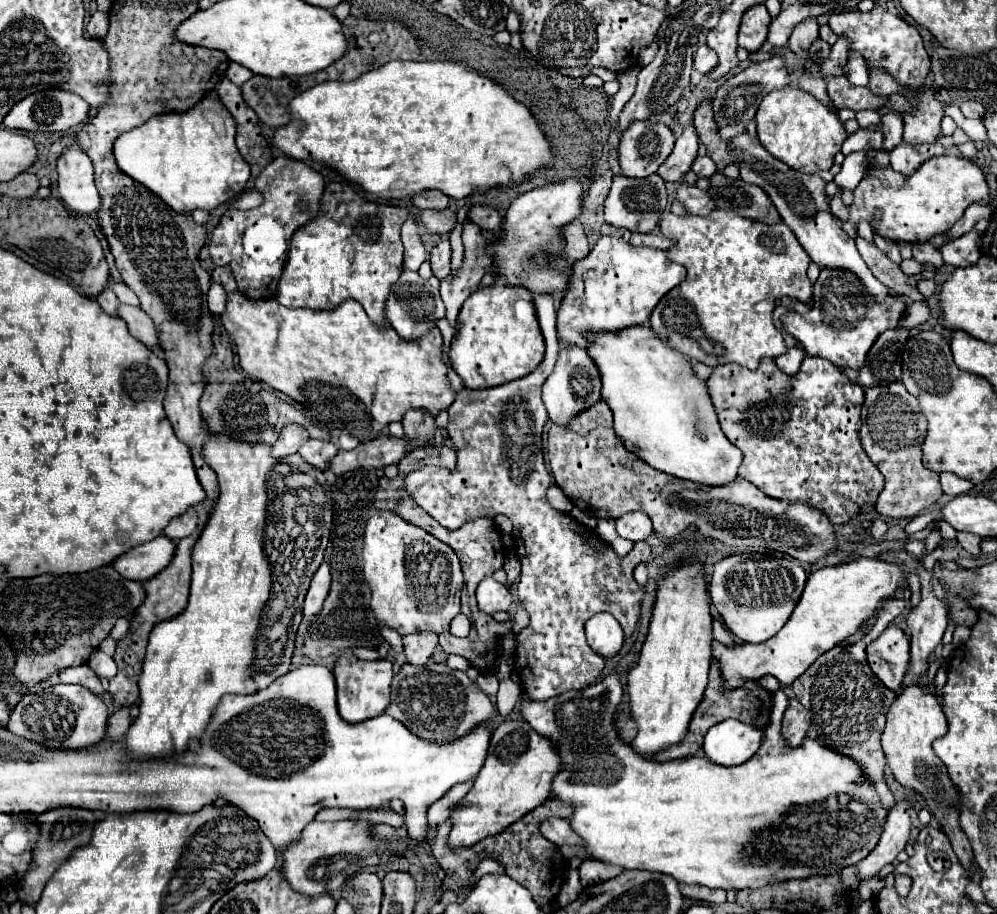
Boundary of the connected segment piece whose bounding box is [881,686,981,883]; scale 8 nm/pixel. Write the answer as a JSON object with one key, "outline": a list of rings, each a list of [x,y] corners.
{"outline":[[[907,686],[897,696],[893,706],[889,708],[881,744],[883,744],[883,752],[887,756],[887,766],[891,768],[895,780],[909,790],[919,792],[921,798],[925,798],[929,812],[935,816],[939,826],[945,830],[955,854],[961,858],[961,864],[965,866],[966,870],[969,870],[973,881],[979,883],[981,877],[972,862],[973,852],[971,852],[969,838],[965,836],[965,832],[959,826],[959,814],[961,814],[959,790],[951,782],[943,762],[933,752],[933,742],[945,734],[947,734],[947,720],[945,720],[945,714],[941,710],[941,704],[937,702],[937,698],[933,694],[923,692],[919,686]]]}

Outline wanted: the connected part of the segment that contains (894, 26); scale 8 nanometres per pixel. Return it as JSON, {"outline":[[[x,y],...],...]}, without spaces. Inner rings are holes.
{"outline":[[[875,6],[873,10],[866,13],[859,10],[832,13],[829,17],[829,26],[835,34],[851,38],[851,50],[861,52],[869,68],[881,66],[889,70],[901,84],[913,90],[919,90],[921,86],[925,86],[925,80],[931,74],[931,60],[925,52],[925,46],[917,28],[909,26],[901,16],[891,14],[881,6]]]}

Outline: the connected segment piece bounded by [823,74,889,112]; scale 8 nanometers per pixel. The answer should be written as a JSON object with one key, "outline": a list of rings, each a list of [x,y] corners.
{"outline":[[[823,74],[827,82],[827,94],[831,96],[837,110],[849,108],[853,112],[861,110],[881,110],[887,106],[889,96],[877,96],[869,90],[869,86],[853,86],[845,74],[829,76]]]}

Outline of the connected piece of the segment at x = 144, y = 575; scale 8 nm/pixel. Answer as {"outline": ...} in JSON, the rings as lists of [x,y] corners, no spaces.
{"outline":[[[157,536],[149,542],[133,546],[117,560],[113,560],[111,566],[123,578],[145,582],[147,578],[153,578],[153,574],[161,572],[171,562],[173,550],[175,550],[175,542],[171,542],[165,536]]]}

